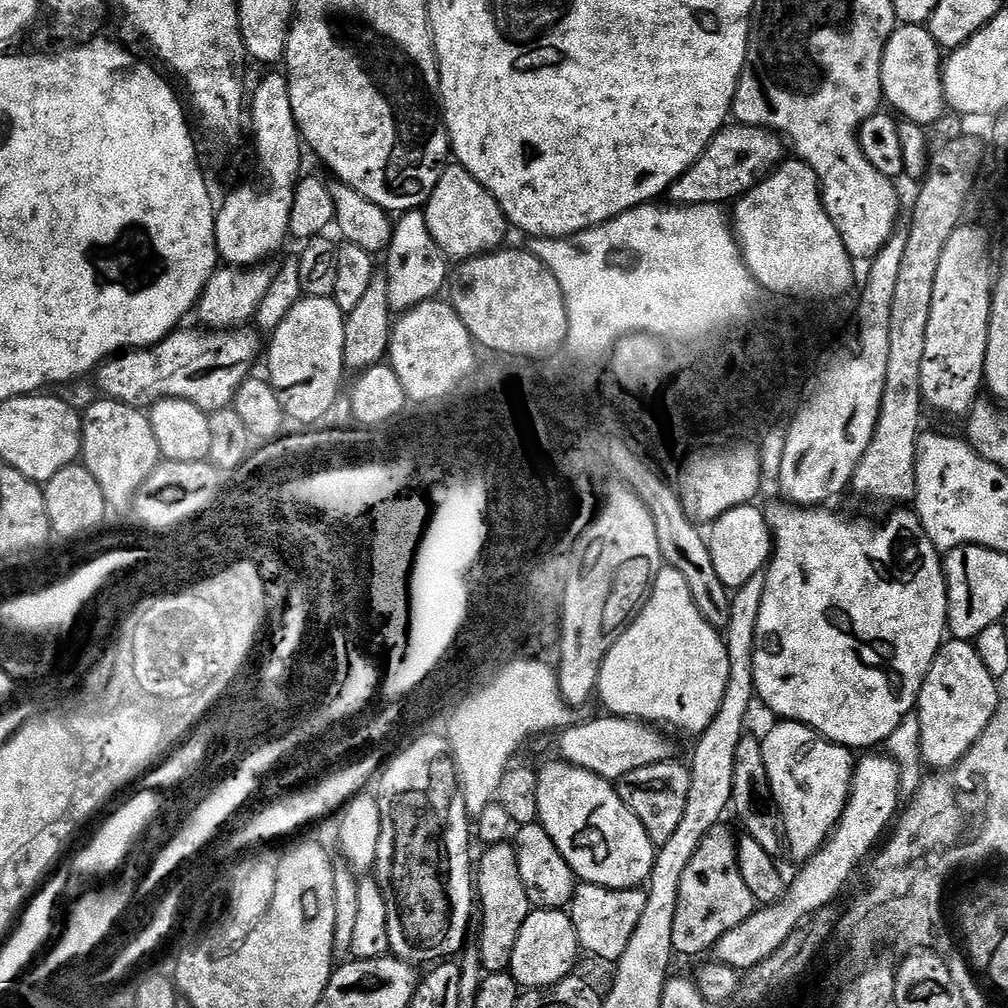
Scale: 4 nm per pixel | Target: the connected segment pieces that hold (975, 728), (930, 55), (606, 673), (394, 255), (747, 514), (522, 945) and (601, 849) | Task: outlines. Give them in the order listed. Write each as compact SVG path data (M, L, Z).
M949 639L937 654L932 669L924 677L918 713L921 720L923 763L936 770L949 770L959 763L994 718L1002 699L996 689L997 677L986 670L975 647L966 640Z
M905 24L897 27L884 47L882 58L882 90L887 107L905 121L930 126L946 112L942 49L927 27Z
M664 566L652 581L652 590L638 615L615 637L601 663L598 700L600 696L613 717L629 717L636 721L655 722L660 726L673 724L684 732L701 734L722 706L730 672L730 658L721 633L708 624L699 612L683 574Z
M423 211L405 212L395 221L392 242L386 249L388 256L387 294L392 306L417 306L441 295L448 280L448 264L443 250L434 242L426 226Z
M755 503L743 504L726 514L722 514L707 529L706 541L710 559L718 577L729 590L737 590L746 585L754 574L767 569L773 550L772 532L768 528L768 518L756 509Z
M532 910L518 934L513 948L510 974L524 990L551 988L559 980L573 975L576 959L582 956L580 939L564 910Z
M559 763L539 769L538 823L583 883L640 888L651 877L657 854L642 822L628 809L613 781L578 765Z

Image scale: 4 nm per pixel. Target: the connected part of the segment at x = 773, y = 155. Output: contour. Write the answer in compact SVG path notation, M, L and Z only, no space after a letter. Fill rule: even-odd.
M734 124L720 130L715 139L687 172L672 184L669 198L679 205L727 204L751 192L783 161L783 137L768 129Z

